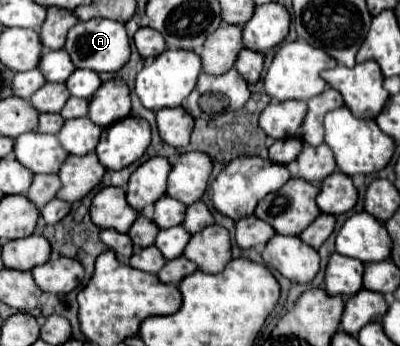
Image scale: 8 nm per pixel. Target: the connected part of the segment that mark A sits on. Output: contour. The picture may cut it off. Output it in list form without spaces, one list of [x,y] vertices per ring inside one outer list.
[[[91,19],[91,21],[79,21],[67,35],[65,51],[71,55],[71,61],[79,69],[91,69],[91,71],[119,71],[131,55],[129,49],[129,37],[125,33],[125,25],[113,19]]]

